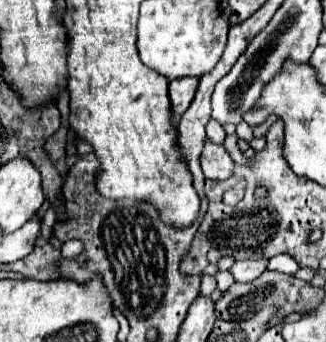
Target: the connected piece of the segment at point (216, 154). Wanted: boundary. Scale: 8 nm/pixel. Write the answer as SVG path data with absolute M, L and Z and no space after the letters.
M204 140L204 148L200 154L200 166L206 178L210 180L228 180L234 170L234 162L224 146L214 144L212 140Z

